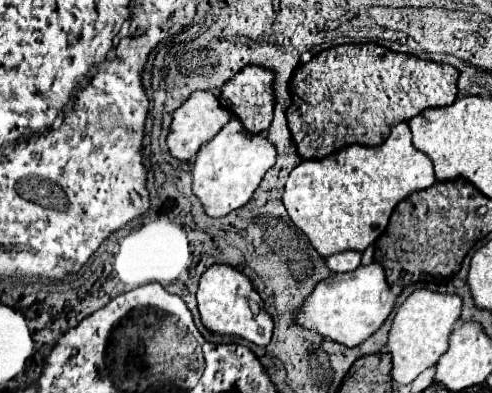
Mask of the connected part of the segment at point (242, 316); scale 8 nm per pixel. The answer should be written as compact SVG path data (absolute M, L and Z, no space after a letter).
M213 264L209 266L201 280L197 290L197 304L201 312L203 324L219 334L235 334L249 342L255 342L259 346L267 346L273 334L273 320L269 312L265 310L265 304L255 290L251 278L247 278L243 272L229 264Z

